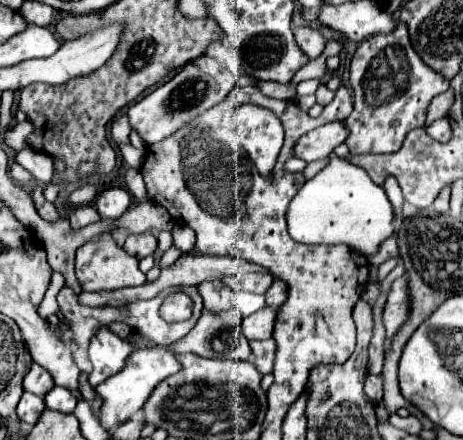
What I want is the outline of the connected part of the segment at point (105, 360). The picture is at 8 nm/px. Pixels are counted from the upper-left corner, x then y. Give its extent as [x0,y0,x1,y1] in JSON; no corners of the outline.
[87,329,131,387]

